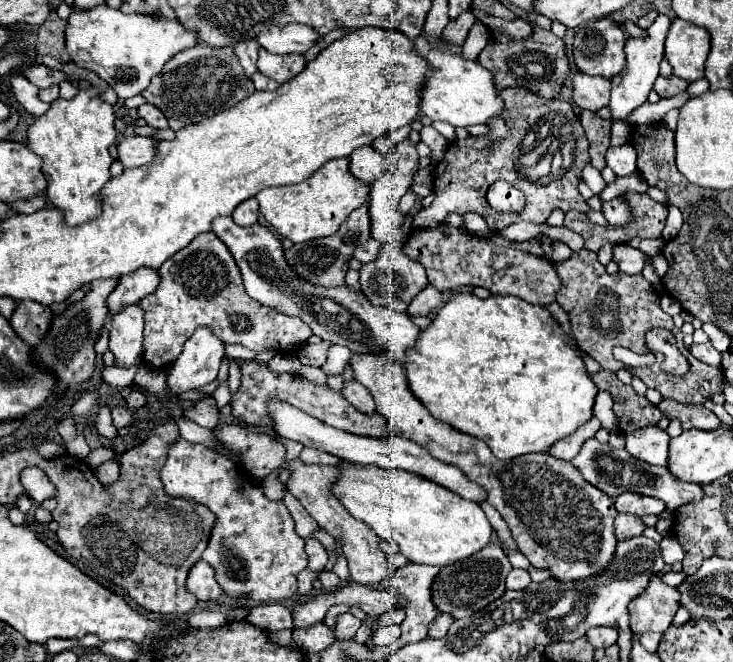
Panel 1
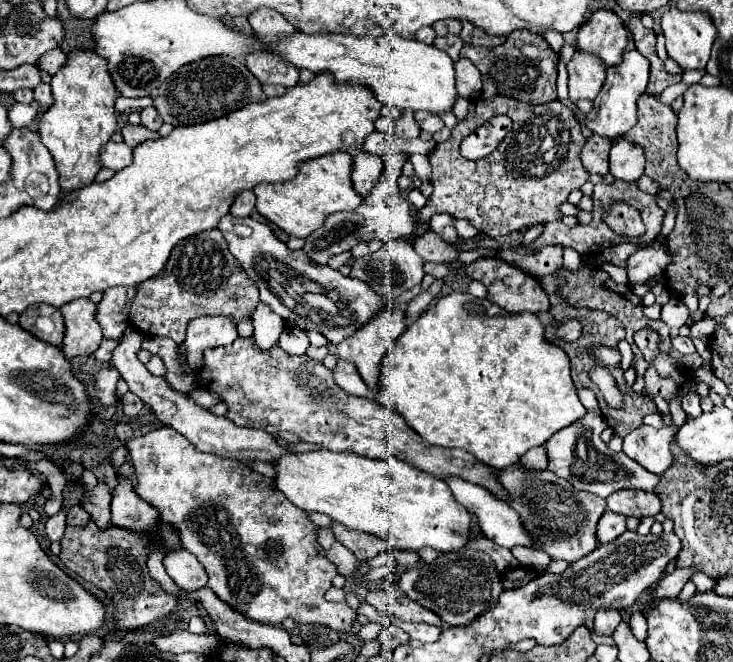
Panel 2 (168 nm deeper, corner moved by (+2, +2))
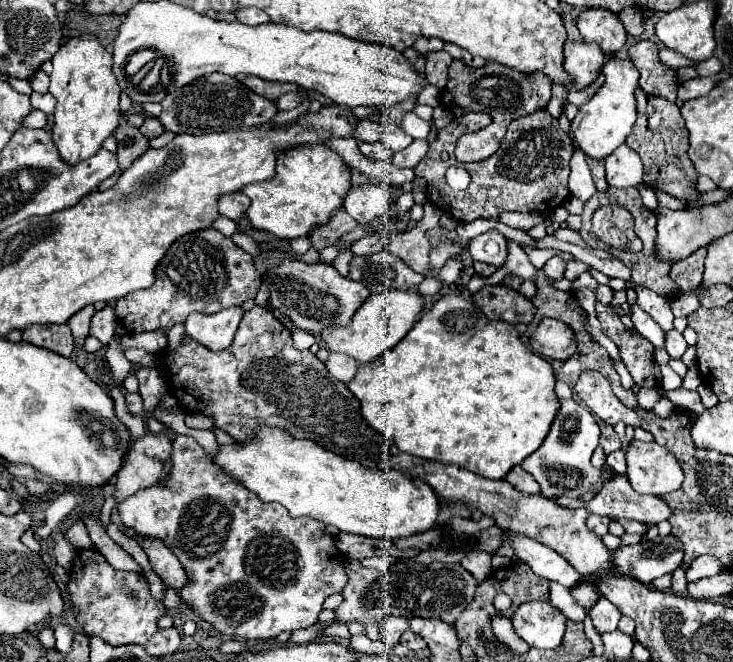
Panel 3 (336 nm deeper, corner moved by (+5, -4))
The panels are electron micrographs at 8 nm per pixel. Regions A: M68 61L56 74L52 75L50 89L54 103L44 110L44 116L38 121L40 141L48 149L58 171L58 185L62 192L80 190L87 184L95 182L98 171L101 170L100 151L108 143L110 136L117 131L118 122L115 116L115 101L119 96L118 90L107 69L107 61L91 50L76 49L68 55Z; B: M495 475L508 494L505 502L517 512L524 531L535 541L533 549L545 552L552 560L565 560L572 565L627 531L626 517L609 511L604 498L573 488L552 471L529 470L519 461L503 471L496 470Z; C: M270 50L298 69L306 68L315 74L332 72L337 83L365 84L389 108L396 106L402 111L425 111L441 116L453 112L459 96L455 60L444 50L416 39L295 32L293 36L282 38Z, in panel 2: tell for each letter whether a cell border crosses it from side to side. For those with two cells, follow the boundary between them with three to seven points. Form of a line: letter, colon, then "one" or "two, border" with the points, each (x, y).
A: one
B: two, border (606, 508), (600, 515), (595, 527), (596, 539), (600, 545)
C: one

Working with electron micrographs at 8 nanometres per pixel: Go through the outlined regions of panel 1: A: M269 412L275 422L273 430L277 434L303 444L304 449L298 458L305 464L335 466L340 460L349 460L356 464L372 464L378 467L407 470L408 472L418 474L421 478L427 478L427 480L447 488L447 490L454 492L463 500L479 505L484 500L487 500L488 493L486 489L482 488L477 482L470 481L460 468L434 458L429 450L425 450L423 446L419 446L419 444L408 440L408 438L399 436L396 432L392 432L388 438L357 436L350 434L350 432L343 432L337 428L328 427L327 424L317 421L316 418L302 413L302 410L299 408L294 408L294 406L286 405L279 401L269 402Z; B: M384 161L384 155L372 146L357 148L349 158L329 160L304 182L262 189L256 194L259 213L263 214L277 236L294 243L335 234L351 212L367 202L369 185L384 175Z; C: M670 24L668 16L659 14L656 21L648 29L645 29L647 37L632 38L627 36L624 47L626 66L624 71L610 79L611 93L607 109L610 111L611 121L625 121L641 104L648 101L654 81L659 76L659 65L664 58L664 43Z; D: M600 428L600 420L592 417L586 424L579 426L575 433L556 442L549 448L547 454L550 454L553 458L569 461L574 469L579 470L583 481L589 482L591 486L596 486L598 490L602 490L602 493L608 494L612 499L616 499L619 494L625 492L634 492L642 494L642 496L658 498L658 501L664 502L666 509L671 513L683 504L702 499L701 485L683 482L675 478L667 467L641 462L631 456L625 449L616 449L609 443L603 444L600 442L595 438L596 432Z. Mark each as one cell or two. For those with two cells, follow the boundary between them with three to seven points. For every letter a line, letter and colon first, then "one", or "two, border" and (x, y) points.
A: two, border (304, 447), (310, 446), (323, 449), (342, 459)
B: two, border (348, 158), (348, 170), (357, 179), (368, 185)
C: one
D: two, border (594, 437), (589, 437), (569, 461)

